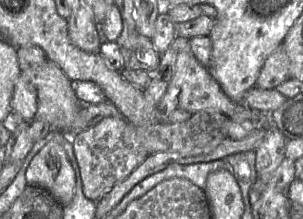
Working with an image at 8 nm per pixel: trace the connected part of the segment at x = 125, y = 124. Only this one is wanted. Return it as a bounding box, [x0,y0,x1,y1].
[72,115,149,202]

